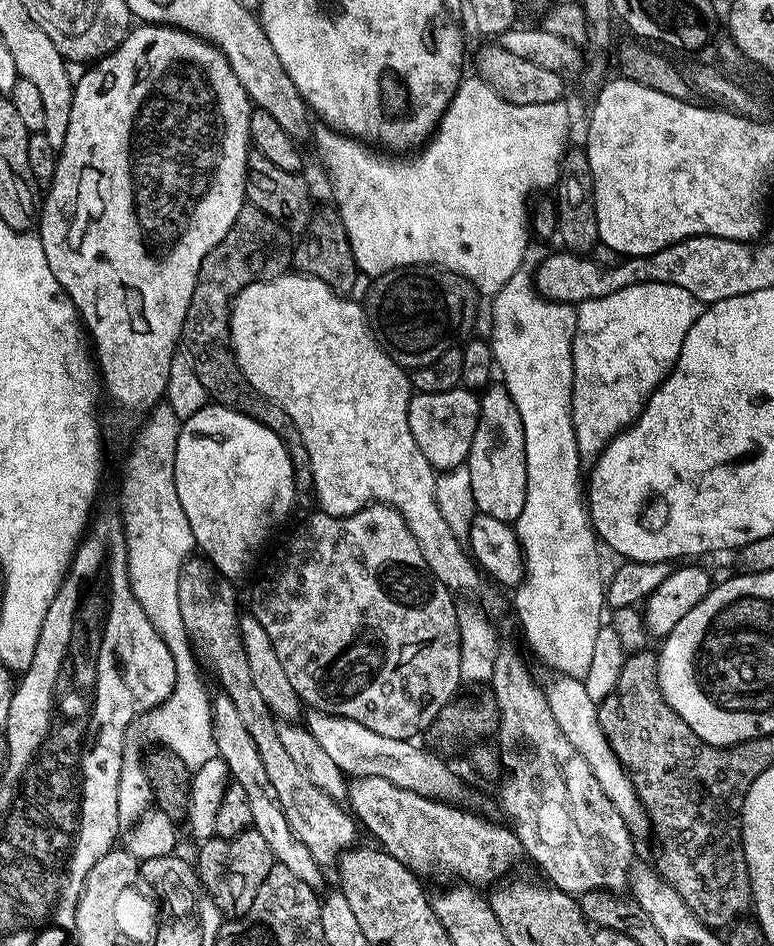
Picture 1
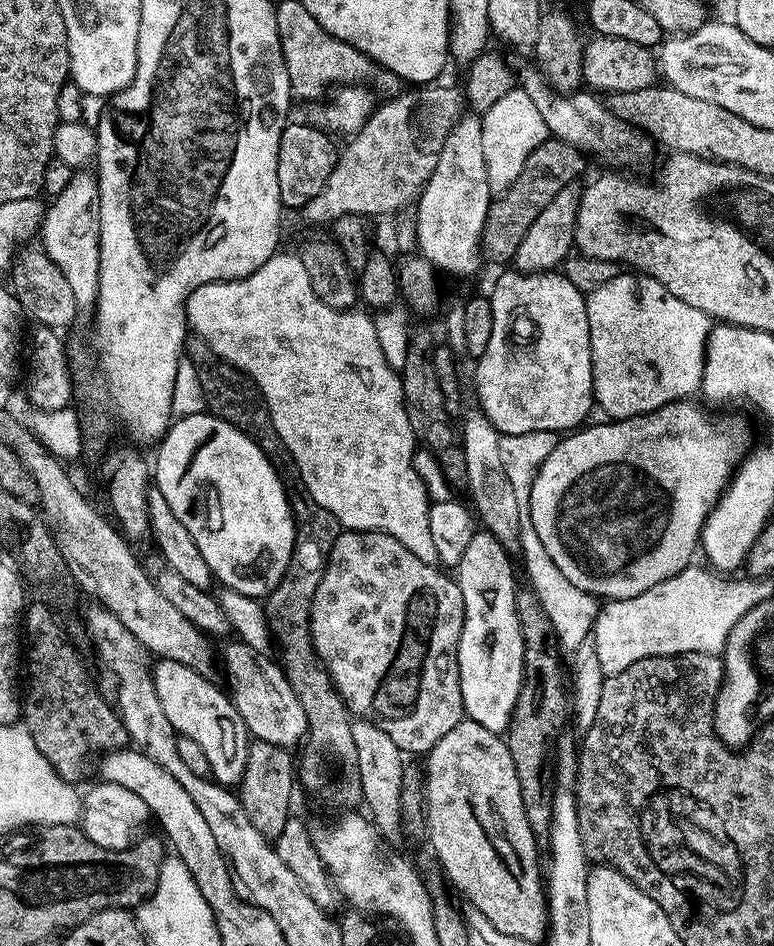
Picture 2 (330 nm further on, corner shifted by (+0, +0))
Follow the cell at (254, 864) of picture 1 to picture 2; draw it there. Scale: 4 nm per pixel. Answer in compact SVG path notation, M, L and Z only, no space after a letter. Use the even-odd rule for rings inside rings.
M253 739L248 745L245 772L238 783L240 805L246 810L246 818L254 822L267 840L273 842L282 834L292 808L292 784L294 788L294 756L289 749L274 746L274 742Z

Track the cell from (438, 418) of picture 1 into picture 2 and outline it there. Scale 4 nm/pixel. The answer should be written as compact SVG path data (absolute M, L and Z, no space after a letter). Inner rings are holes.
M510 270L504 272L496 280L496 285L493 286L492 292L490 291L490 299L492 302L492 313L494 314L494 330L490 330L490 343L486 346L486 350L475 361L476 364L476 396L478 407L485 416L490 418L490 422L495 426L496 431L501 436L517 436L518 434L534 434L535 432L555 432L557 434L568 434L573 430L579 429L581 425L588 419L588 411L594 407L594 397L592 395L592 323L588 321L588 301L585 293L580 292L575 288L574 284L567 280L567 278L559 271L551 270L545 272L519 272L517 270Z

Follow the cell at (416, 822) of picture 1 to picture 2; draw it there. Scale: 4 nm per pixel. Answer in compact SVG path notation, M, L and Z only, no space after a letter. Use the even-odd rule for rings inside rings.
M241 642L224 648L224 672L228 675L227 691L233 706L238 710L249 737L262 742L274 742L274 746L292 750L308 735L306 710L291 688L283 667L272 656L252 649Z

